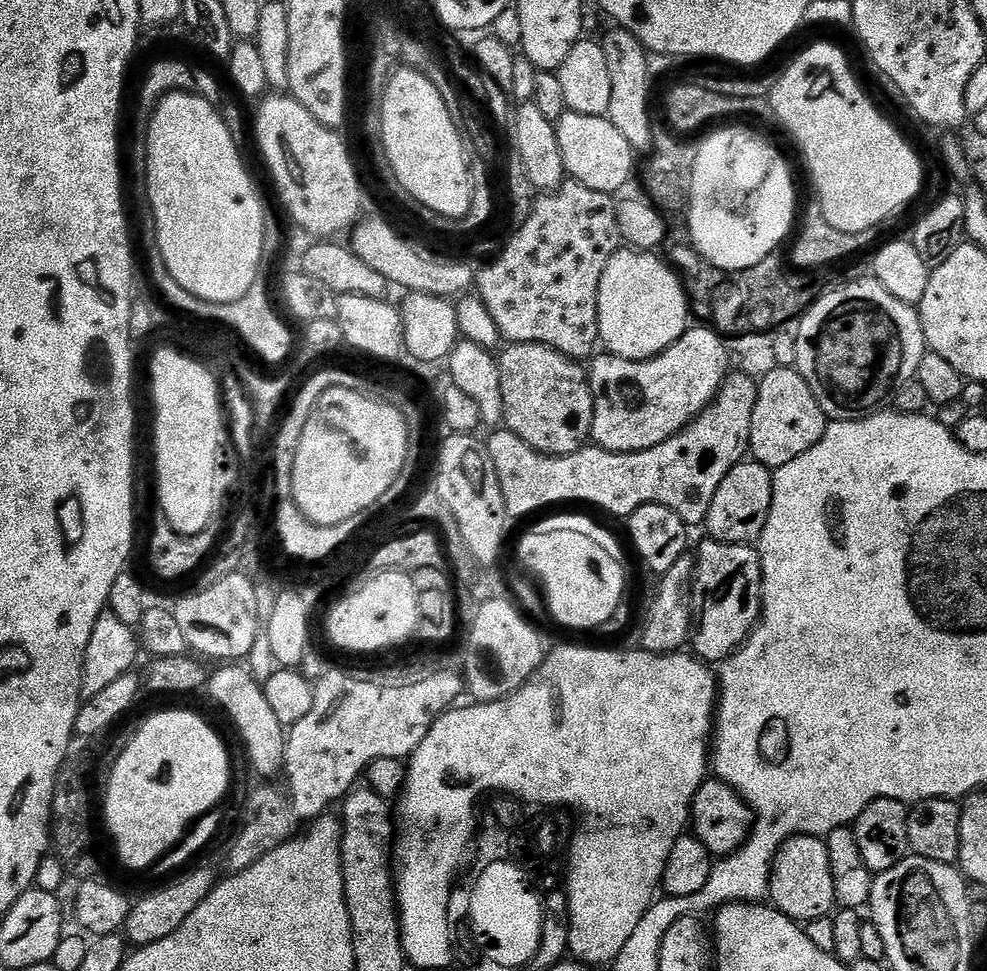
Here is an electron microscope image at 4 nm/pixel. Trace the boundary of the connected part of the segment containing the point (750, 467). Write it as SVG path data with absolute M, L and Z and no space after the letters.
M742 462L722 478L714 502L710 502L710 514L706 521L707 535L727 544L755 545L766 526L766 518L772 505L773 469L755 462Z

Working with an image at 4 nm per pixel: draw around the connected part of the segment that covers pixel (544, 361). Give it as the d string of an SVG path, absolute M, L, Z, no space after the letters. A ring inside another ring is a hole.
M522 342L508 344L499 353L498 363L502 378L503 423L507 431L547 456L574 454L589 443L594 422L594 396L592 381L581 361L545 344Z

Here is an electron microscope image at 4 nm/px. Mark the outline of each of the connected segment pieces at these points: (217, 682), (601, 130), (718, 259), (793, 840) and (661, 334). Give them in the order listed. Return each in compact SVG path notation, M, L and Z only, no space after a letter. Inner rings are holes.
M220 666L217 672L209 675L206 692L209 692L222 707L228 711L234 727L240 731L244 744L248 747L248 756L252 764L261 772L264 778L272 778L284 766L284 745L286 743L286 728L278 722L274 710L270 710L270 702L266 702L261 681L252 675L244 666Z
M567 111L561 120L555 121L555 126L558 146L562 150L565 173L575 183L590 186L590 190L598 190L609 194L616 194L619 188L627 186L628 179L632 176L634 150L630 146L630 142L626 142L626 137L608 121L607 116L587 116L586 114Z
M724 128L697 145L686 221L695 251L712 265L742 274L764 264L788 232L793 231L795 212L796 188L792 172L783 156L756 133L746 128Z
M791 836L778 850L772 863L768 896L771 907L801 925L806 926L811 920L823 916L831 917L837 902L827 843L818 836Z
M621 250L614 253L610 258L610 262L606 262L606 270L602 270L602 282L598 290L598 326L600 327L599 343L605 344L607 351L613 356L621 356L627 360L649 360L651 356L656 356L659 352L665 352L671 344L676 344L678 338L683 336L690 327L690 296L686 291L685 285L682 283L681 277L667 263L664 264L656 257L656 254L649 254L639 250Z

